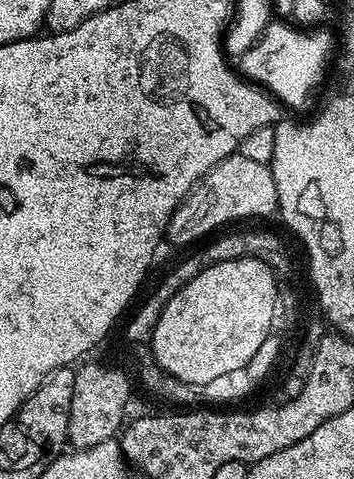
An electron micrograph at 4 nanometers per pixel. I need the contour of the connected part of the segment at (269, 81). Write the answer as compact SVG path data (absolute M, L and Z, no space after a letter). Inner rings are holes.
M267 22L253 50L239 56L238 69L252 83L274 95L283 106L300 109L321 85L325 75L327 78L336 49L336 37L324 29L325 27L304 30L288 25Z

